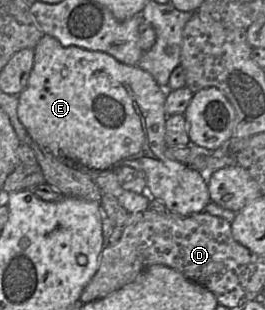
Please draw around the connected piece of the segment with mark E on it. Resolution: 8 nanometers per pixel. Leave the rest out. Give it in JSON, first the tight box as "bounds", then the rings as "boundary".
{"bounds":[17,35,211,215],"boundary":[[[43,35],[34,49],[33,68],[29,75],[27,85],[18,95],[17,113],[19,120],[26,128],[32,141],[45,147],[66,166],[77,169],[81,172],[83,172],[84,168],[92,170],[118,170],[122,166],[132,167],[145,174],[147,195],[149,195],[150,198],[155,198],[161,201],[166,206],[167,211],[180,215],[198,214],[203,212],[205,207],[211,202],[207,185],[207,175],[176,161],[175,159],[169,158],[166,155],[166,149],[168,147],[165,140],[165,125],[168,117],[165,112],[167,92],[168,90],[161,88],[157,84],[150,73],[141,69],[137,65],[126,65],[104,52],[90,51],[77,46],[64,47],[56,38],[49,35]]]}

